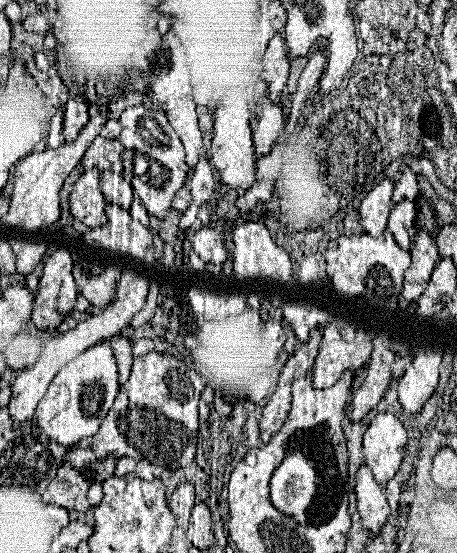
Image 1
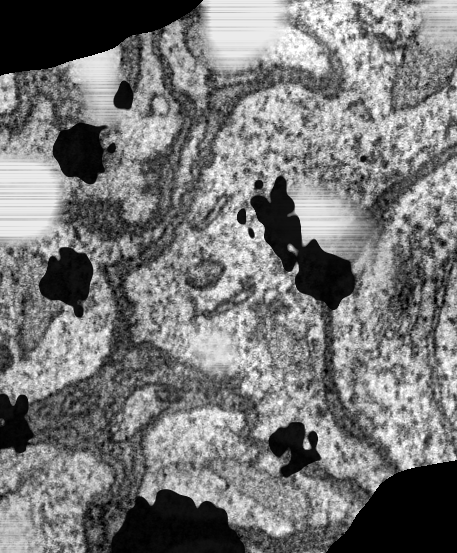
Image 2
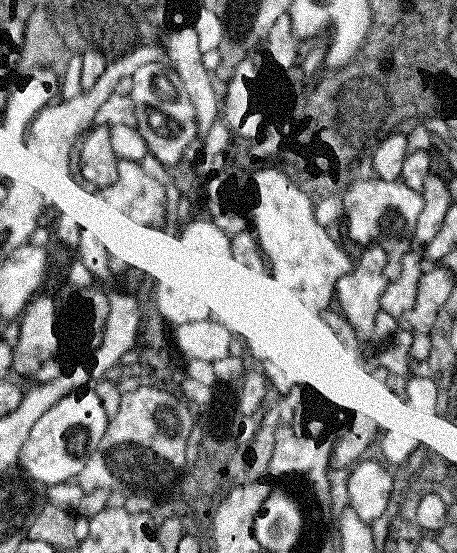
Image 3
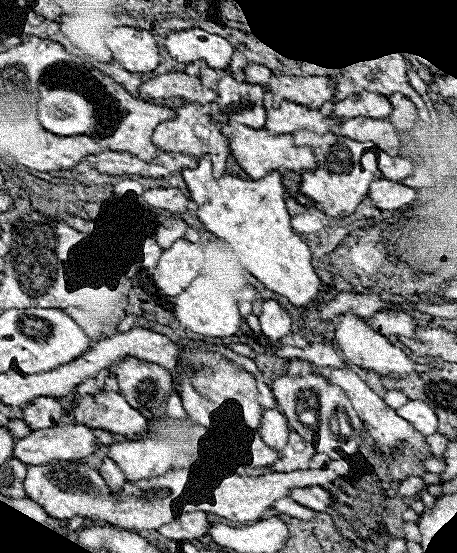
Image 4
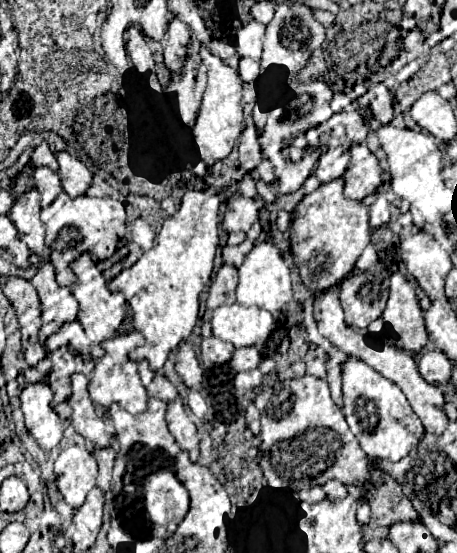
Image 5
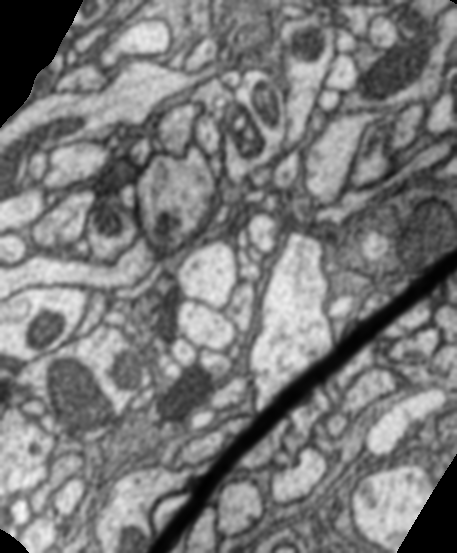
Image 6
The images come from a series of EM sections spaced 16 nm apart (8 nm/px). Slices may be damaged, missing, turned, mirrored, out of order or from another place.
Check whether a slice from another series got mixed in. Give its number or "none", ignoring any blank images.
2

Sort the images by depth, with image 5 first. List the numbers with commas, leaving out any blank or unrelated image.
5, 6, 1, 4, 3

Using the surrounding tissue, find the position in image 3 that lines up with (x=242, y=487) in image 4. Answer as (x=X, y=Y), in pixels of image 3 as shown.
(x=61, y=144)

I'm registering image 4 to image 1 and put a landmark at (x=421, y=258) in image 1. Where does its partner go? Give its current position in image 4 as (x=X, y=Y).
(x=379, y=133)

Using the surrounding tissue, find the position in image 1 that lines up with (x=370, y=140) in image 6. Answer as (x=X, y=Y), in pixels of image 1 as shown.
(x=255, y=99)

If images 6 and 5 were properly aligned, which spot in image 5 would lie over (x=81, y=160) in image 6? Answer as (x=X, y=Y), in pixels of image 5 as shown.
(x=422, y=254)

